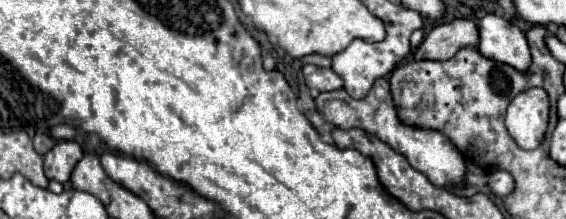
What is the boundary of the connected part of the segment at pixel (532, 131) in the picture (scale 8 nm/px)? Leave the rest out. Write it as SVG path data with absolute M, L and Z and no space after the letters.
M529 88L517 94L507 108L507 130L517 146L533 150L543 142L549 118L549 98L543 88Z

